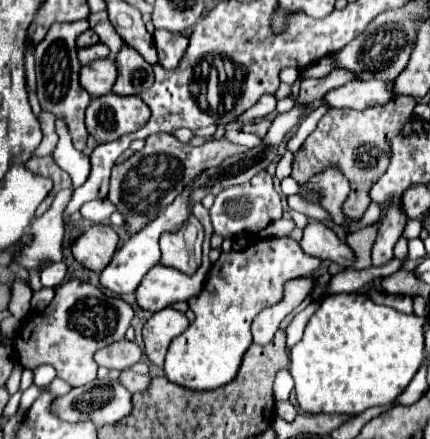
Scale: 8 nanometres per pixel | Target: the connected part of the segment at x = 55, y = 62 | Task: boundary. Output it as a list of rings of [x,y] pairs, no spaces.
[[[86,20],[70,22],[70,24],[54,24],[46,38],[34,48],[34,58],[36,58],[36,82],[38,82],[38,100],[42,110],[52,112],[56,118],[64,118],[68,122],[68,128],[72,132],[72,142],[76,150],[86,148],[88,132],[84,126],[84,110],[90,104],[90,94],[82,90],[78,82],[78,72],[80,72],[80,60],[78,60],[78,46],[76,38],[88,30]]]

